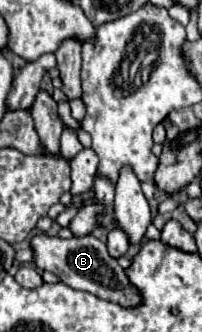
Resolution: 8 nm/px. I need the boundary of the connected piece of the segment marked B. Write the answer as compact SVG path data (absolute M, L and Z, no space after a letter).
M35 235L31 239L31 247L35 251L35 265L43 271L55 273L65 285L73 289L81 289L87 293L97 295L99 299L117 303L125 309L141 305L143 297L141 291L129 281L127 273L119 267L117 259L109 257L107 247L97 237L71 237L71 239L59 239L59 237L47 237L47 235Z

